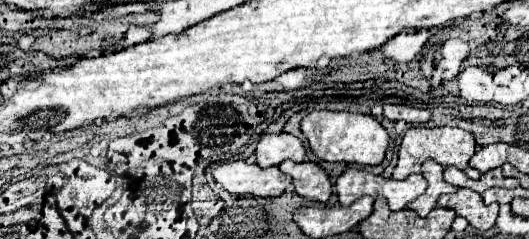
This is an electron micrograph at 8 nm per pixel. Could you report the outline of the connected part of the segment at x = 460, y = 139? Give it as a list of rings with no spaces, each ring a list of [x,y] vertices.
[[[416,126],[416,128],[410,128],[406,132],[406,136],[402,138],[402,144],[400,144],[400,152],[398,152],[398,164],[394,168],[394,178],[396,180],[404,180],[408,178],[410,174],[416,174],[420,172],[420,166],[424,160],[432,158],[436,160],[438,164],[442,166],[456,166],[460,168],[468,178],[472,180],[478,180],[480,178],[480,172],[474,170],[468,160],[472,158],[472,154],[476,152],[476,142],[474,142],[474,134],[466,132],[466,130],[460,130],[460,128],[424,128],[424,126]]]

